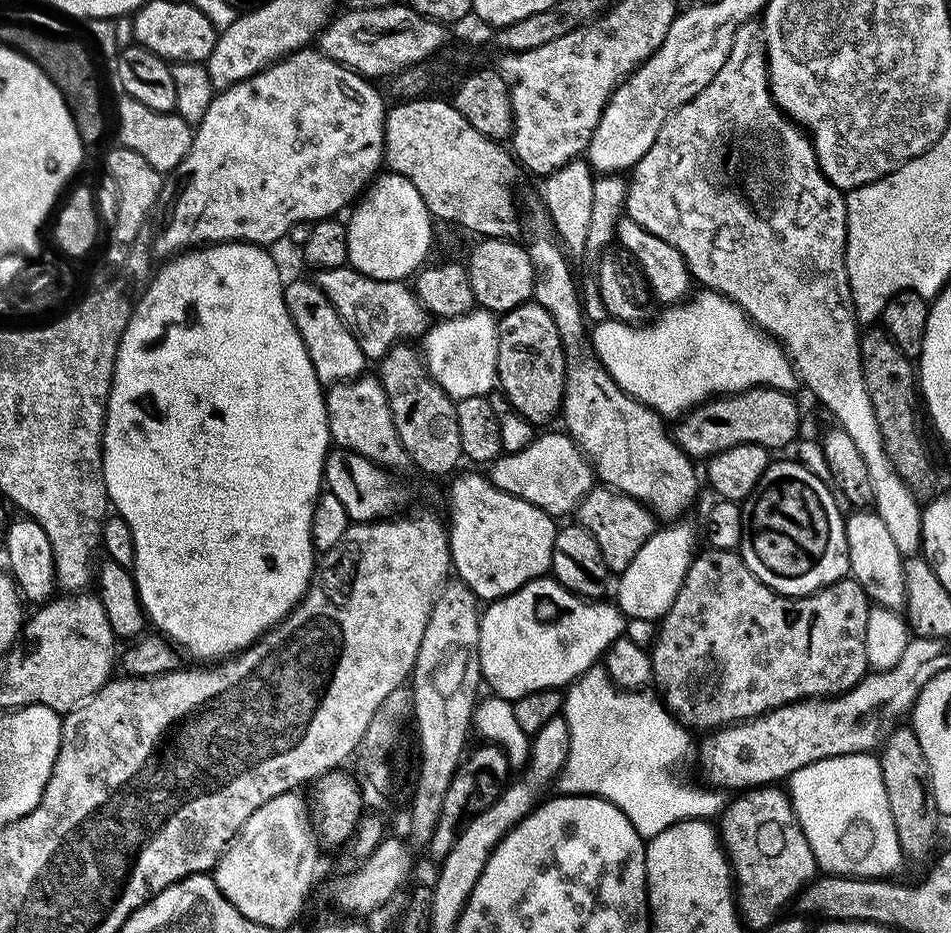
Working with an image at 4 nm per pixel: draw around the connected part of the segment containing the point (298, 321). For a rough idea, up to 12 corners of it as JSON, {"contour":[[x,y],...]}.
{"contour":[[311,279],[288,280],[286,310],[321,385],[354,380],[356,336]]}

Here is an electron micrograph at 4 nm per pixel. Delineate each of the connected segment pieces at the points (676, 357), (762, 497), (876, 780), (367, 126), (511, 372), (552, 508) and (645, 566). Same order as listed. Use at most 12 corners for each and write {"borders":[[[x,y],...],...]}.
{"borders":[[[721,292],[591,351],[665,418],[750,388],[791,393],[780,341]],[[773,459],[742,502],[740,556],[784,596],[849,575],[829,481]],[[819,760],[786,781],[833,876],[888,878],[906,857],[880,761]],[[305,46],[217,91],[153,257],[273,246],[384,164],[373,81]],[[533,300],[501,315],[497,383],[544,426],[563,405],[568,354]],[[541,431],[490,465],[495,488],[553,518],[594,486],[567,431]],[[684,522],[657,529],[619,575],[627,619],[661,619],[694,558]]]}

